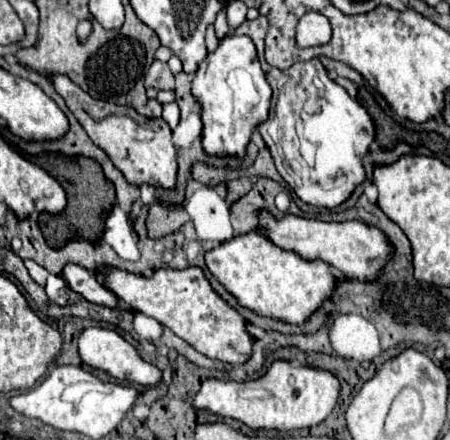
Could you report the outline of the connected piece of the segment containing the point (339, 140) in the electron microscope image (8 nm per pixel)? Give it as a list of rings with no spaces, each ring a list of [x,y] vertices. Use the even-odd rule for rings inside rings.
[[[264,17],[246,21],[236,29],[238,35],[252,37],[266,79],[272,89],[278,89],[276,109],[272,117],[258,127],[258,131],[270,147],[278,173],[304,203],[316,207],[336,207],[350,197],[358,183],[364,181],[364,167],[360,157],[374,141],[374,123],[366,109],[356,99],[352,99],[346,89],[328,77],[324,65],[318,59],[296,63],[286,71],[268,67],[264,61],[266,31],[268,21]],[[282,79],[286,79],[284,85],[280,85]]]

